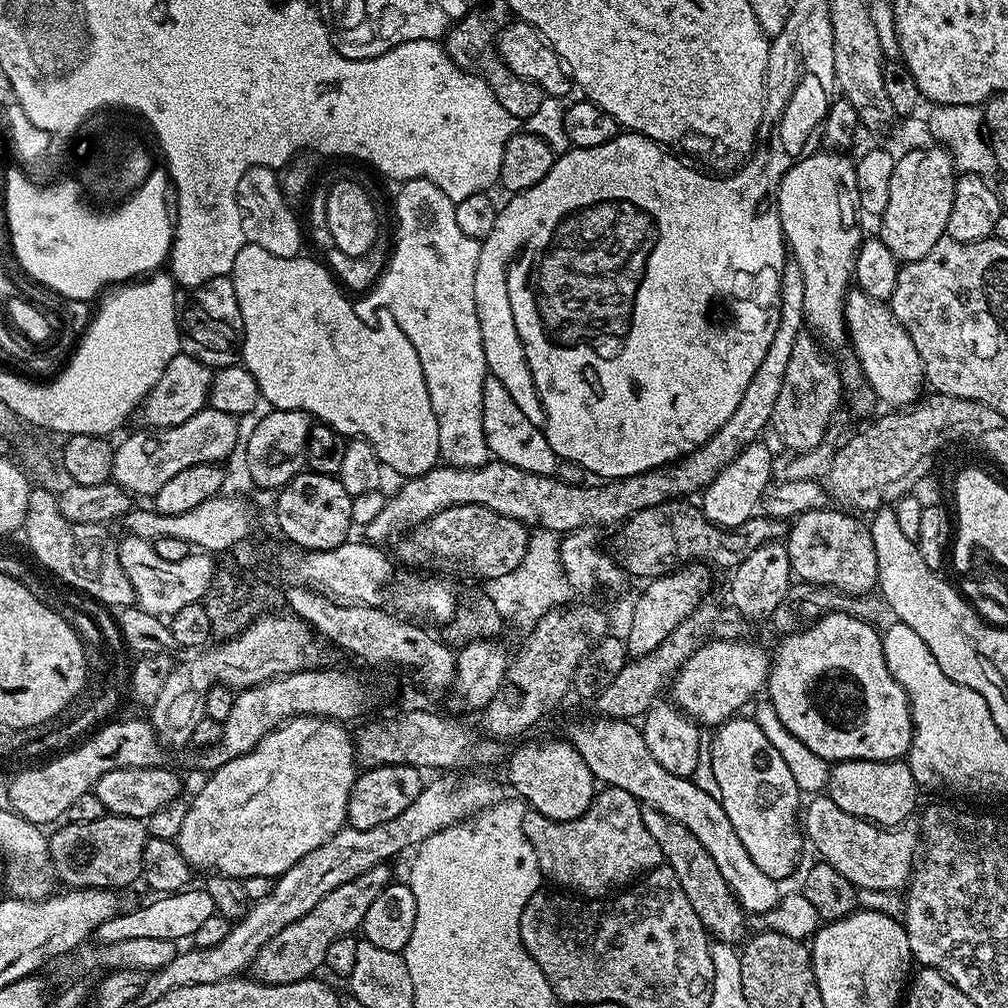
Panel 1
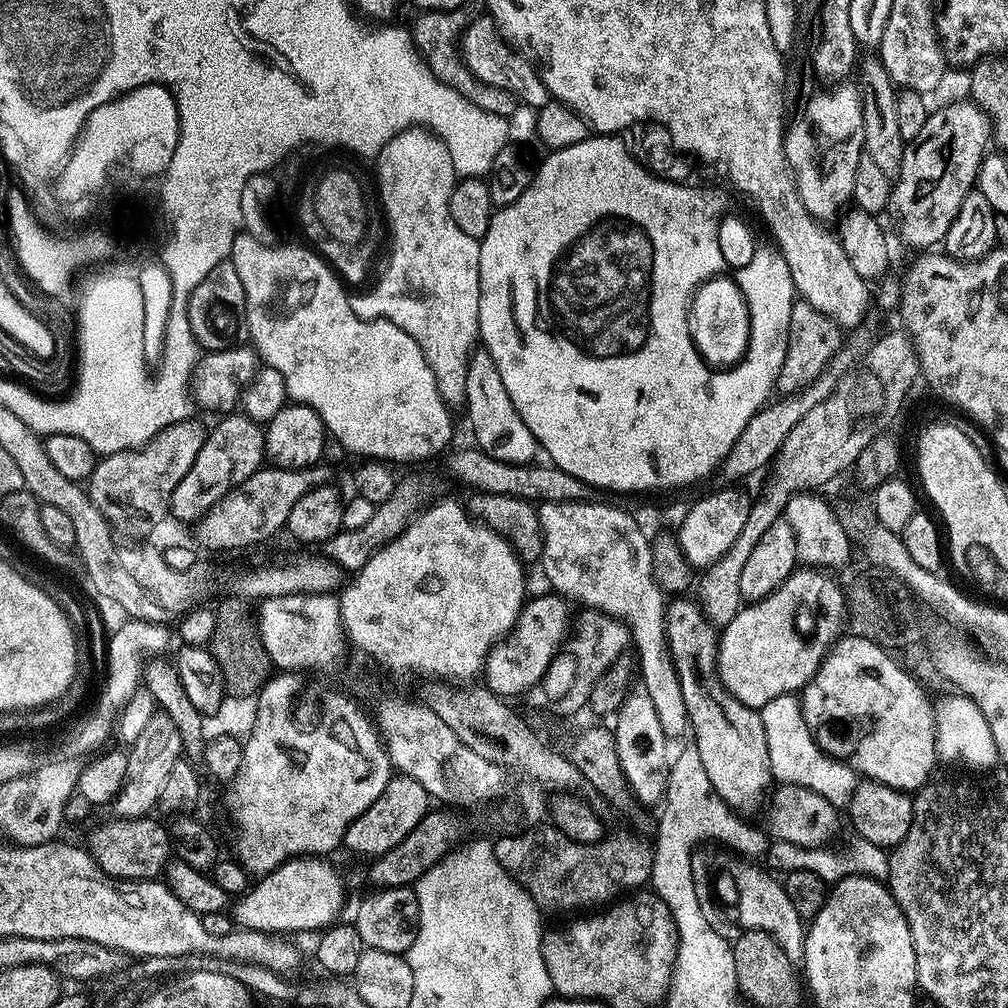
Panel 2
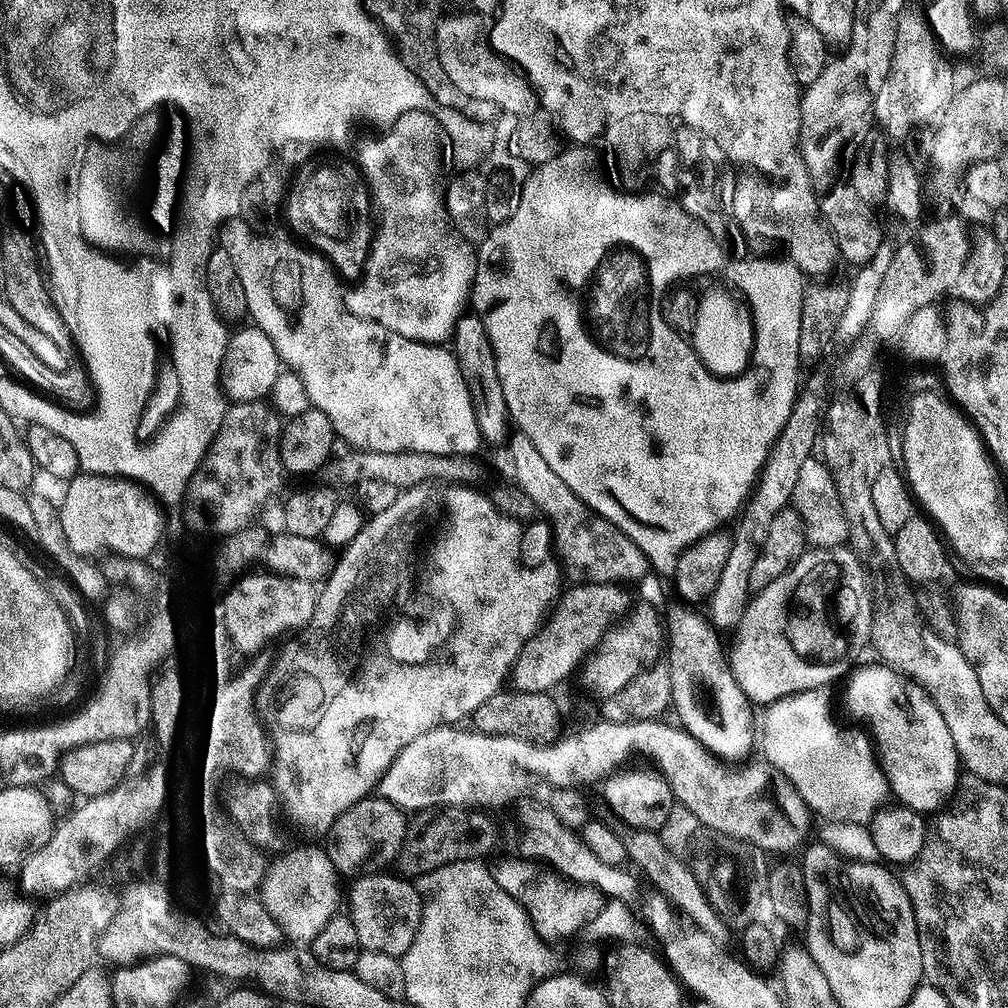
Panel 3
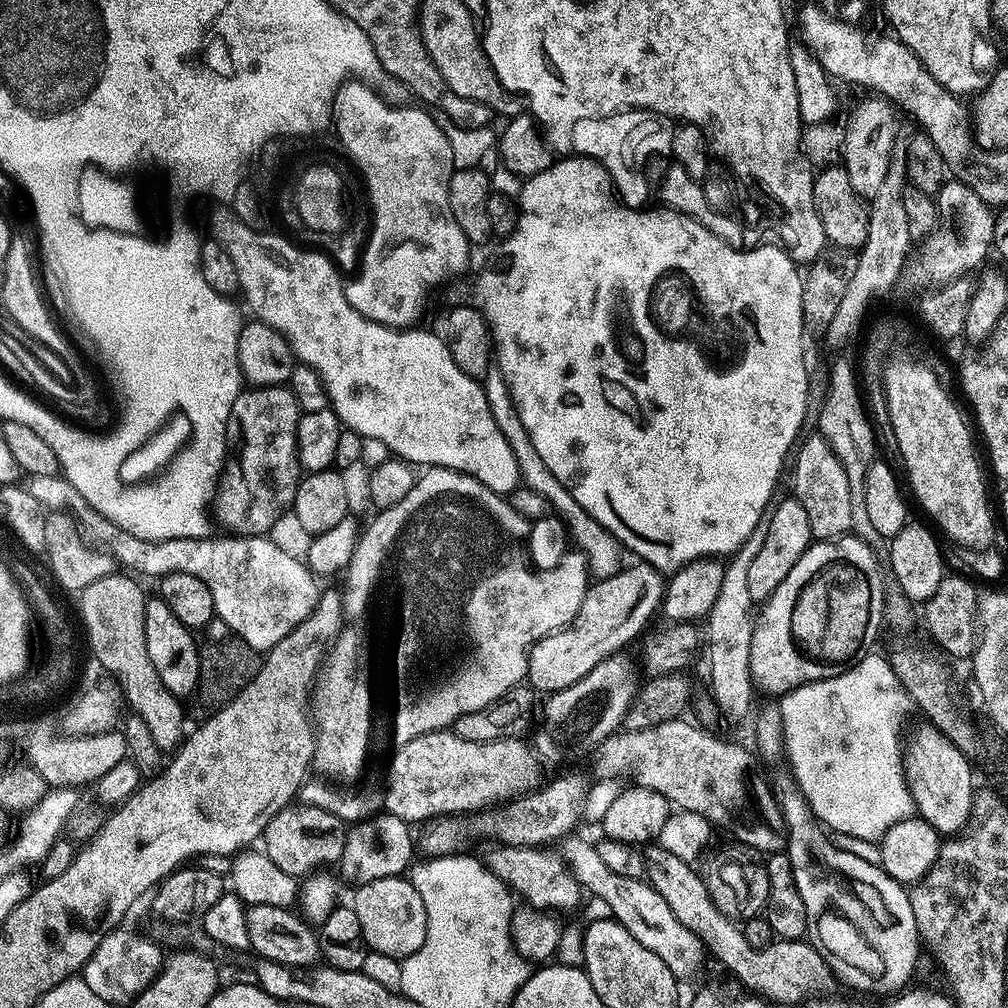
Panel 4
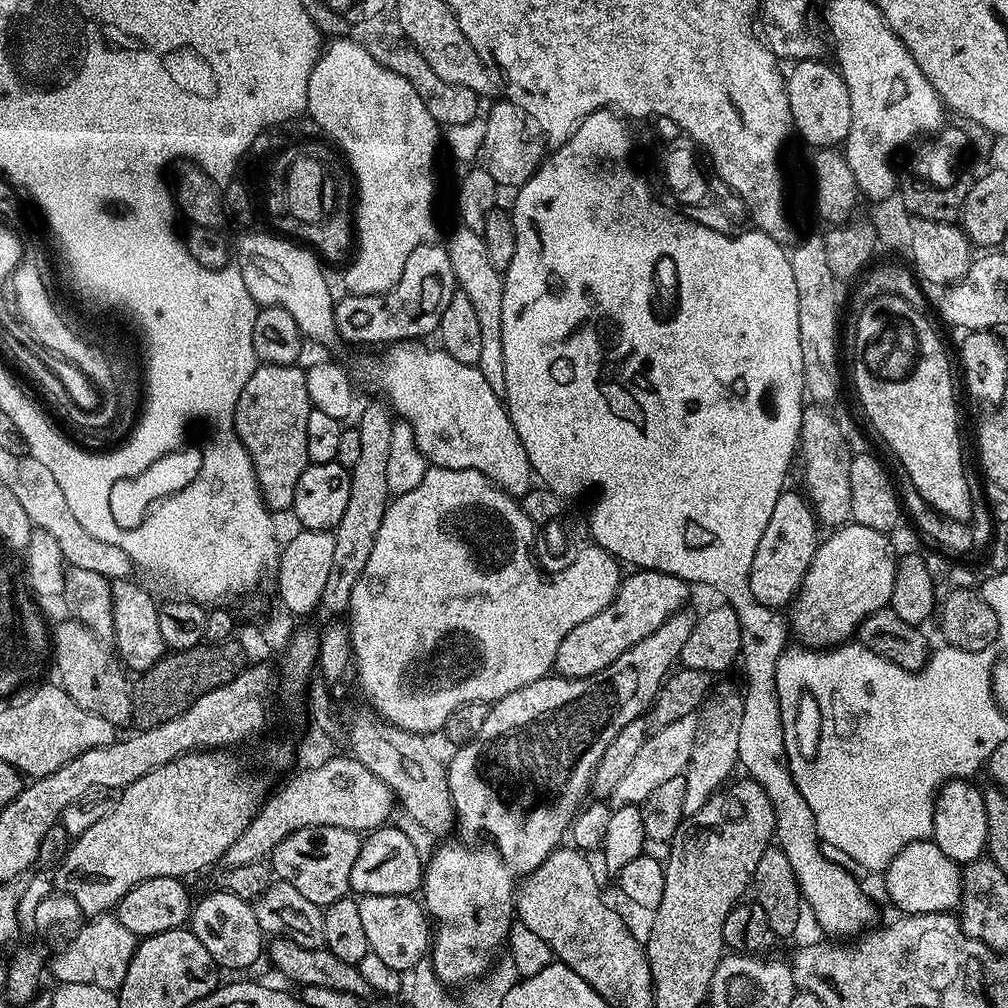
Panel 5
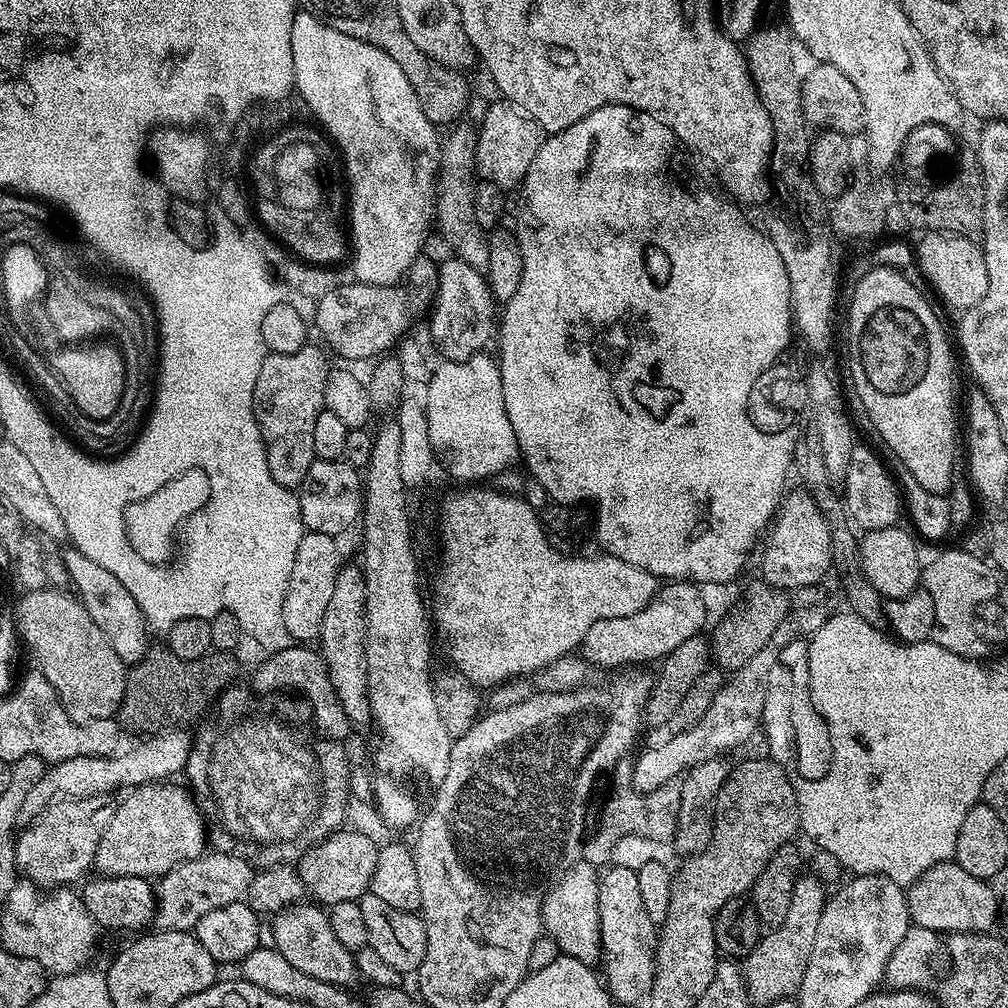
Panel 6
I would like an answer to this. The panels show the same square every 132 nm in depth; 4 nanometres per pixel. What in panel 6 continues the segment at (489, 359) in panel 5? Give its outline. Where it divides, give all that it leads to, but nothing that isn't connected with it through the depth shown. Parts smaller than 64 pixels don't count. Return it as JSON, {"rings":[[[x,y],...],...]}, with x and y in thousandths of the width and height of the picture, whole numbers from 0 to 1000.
{"rings":[[[447,128],[437,144],[437,167],[433,170],[432,225],[437,225],[437,234],[448,245],[447,253],[458,260],[466,260],[470,268],[483,271],[486,260],[484,230],[474,224],[474,212],[470,212],[470,192],[474,182],[472,171],[472,131],[469,128]]]}

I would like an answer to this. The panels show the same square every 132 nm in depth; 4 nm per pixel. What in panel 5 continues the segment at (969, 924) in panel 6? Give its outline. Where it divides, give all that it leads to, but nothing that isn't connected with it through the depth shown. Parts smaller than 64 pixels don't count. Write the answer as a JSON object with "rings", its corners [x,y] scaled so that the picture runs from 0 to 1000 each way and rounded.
{"rings":[[[924,832],[906,833],[896,843],[891,846],[880,859],[876,866],[875,872],[881,880],[881,889],[894,902],[897,907],[910,909],[911,907],[919,907],[920,905],[939,905],[943,906],[945,902],[951,898],[952,887],[954,884],[954,865],[944,852],[938,847],[935,847],[935,843]]]}

